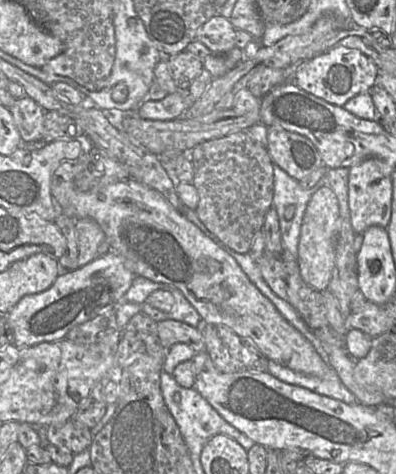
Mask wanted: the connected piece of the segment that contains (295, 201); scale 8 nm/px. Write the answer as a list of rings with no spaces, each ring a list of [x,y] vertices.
[[[273,163],[274,195],[284,250],[297,258],[301,226],[308,202],[314,192],[326,184],[326,175],[313,188],[304,189],[299,181]]]

